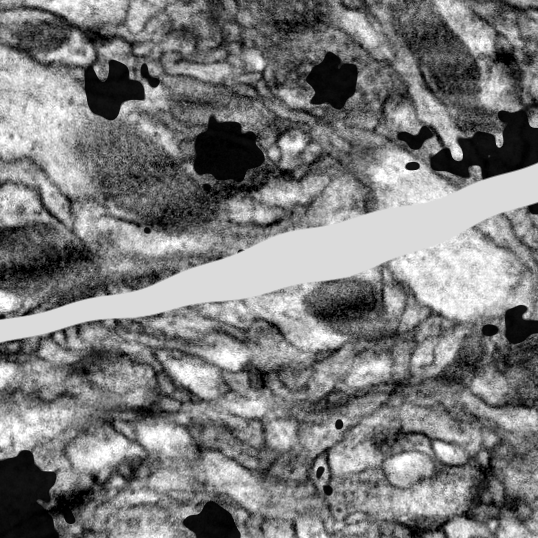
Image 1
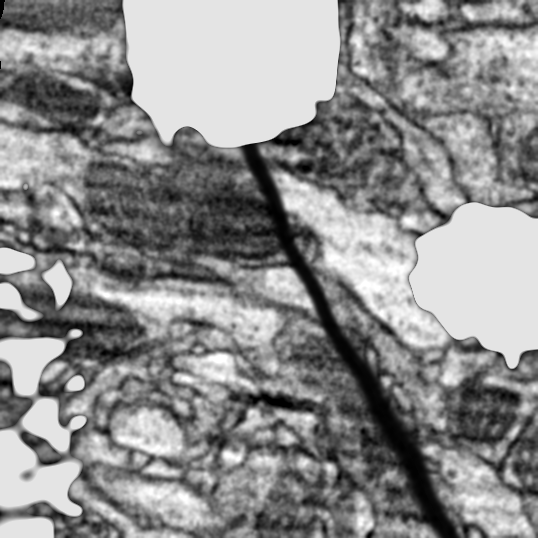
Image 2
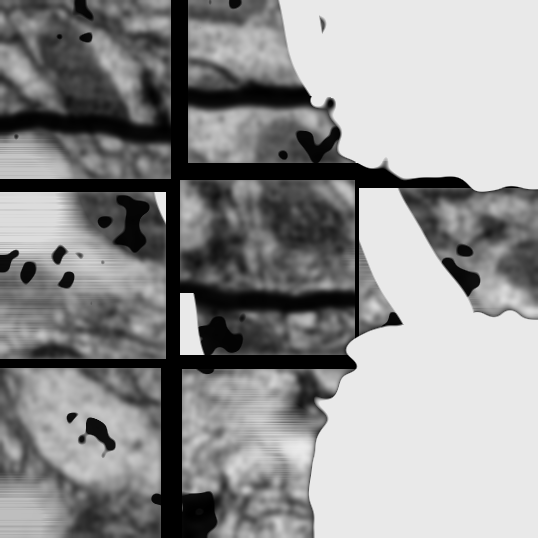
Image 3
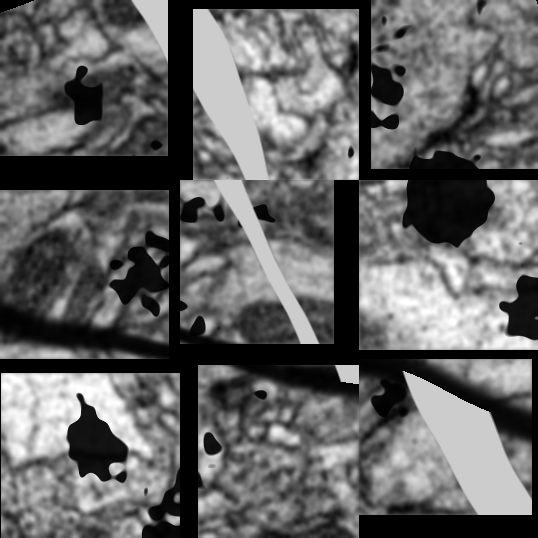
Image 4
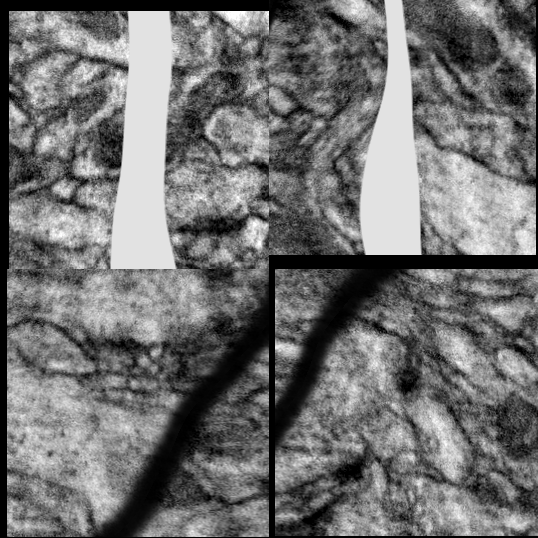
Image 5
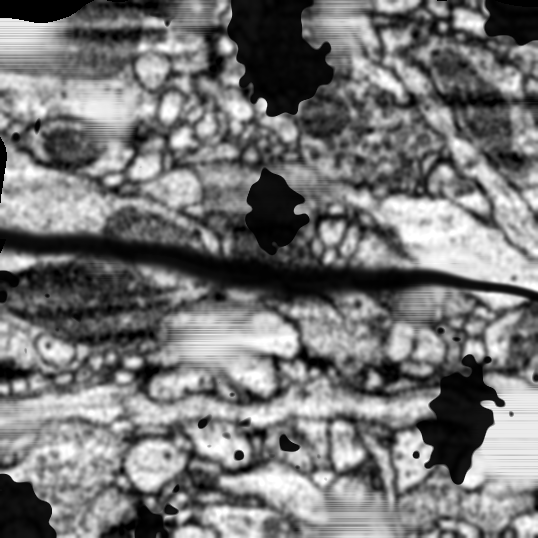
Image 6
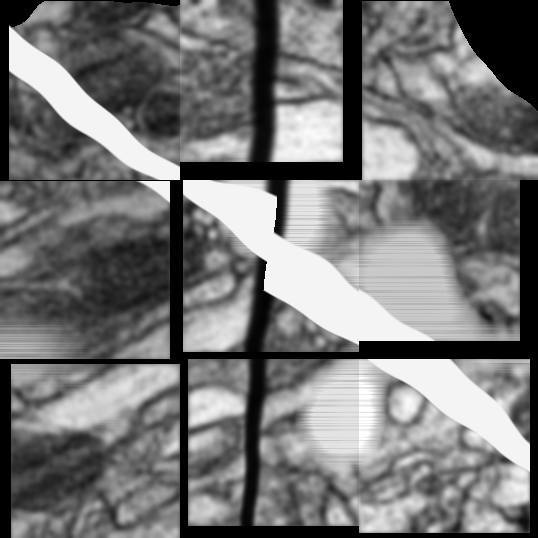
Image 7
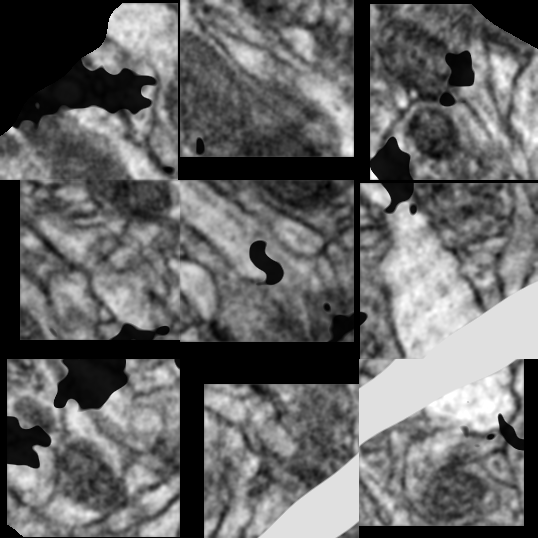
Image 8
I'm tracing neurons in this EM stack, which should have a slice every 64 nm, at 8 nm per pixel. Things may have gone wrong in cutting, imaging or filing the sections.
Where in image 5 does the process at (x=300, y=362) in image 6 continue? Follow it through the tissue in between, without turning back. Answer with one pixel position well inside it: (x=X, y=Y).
(x=511, y=364)

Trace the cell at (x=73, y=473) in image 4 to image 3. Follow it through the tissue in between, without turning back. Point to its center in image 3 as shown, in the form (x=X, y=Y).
(x=89, y=157)

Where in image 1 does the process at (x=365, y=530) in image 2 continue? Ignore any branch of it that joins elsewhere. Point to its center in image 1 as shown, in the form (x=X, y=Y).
(x=362, y=448)

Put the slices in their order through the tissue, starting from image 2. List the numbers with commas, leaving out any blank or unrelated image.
2, 8, 7, 6, 1, 3, 5, 4

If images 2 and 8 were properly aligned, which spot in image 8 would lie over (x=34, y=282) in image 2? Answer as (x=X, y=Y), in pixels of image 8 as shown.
(x=84, y=132)

